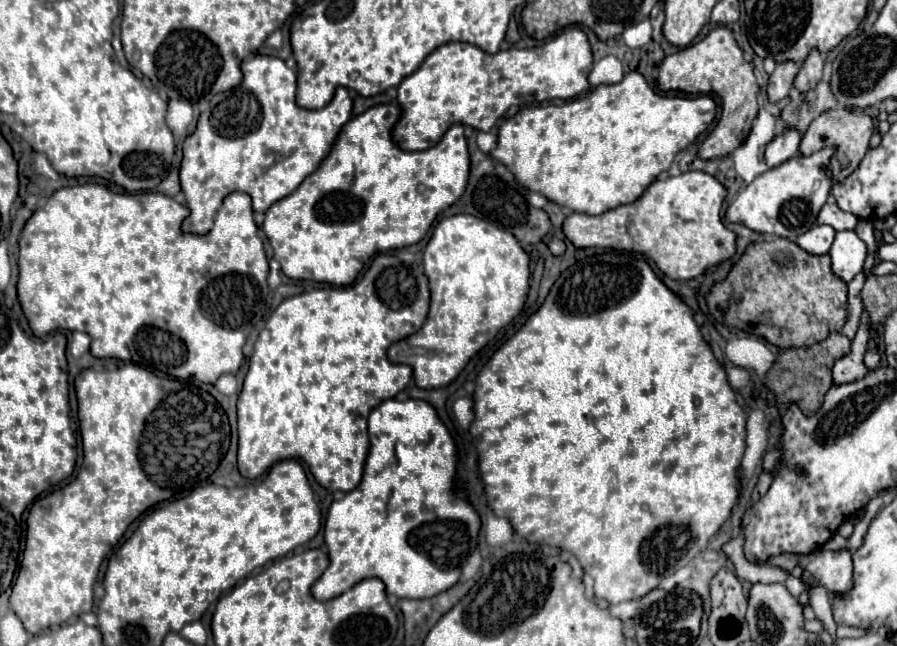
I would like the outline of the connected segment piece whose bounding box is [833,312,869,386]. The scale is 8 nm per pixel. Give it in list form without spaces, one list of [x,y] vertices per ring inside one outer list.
[[[863,312],[861,326],[857,330],[857,336],[853,338],[851,352],[847,356],[843,356],[841,360],[837,360],[835,366],[833,366],[833,384],[835,386],[855,382],[869,372],[863,364],[863,354],[867,350],[867,340],[869,340],[869,318],[867,318],[867,312]]]

